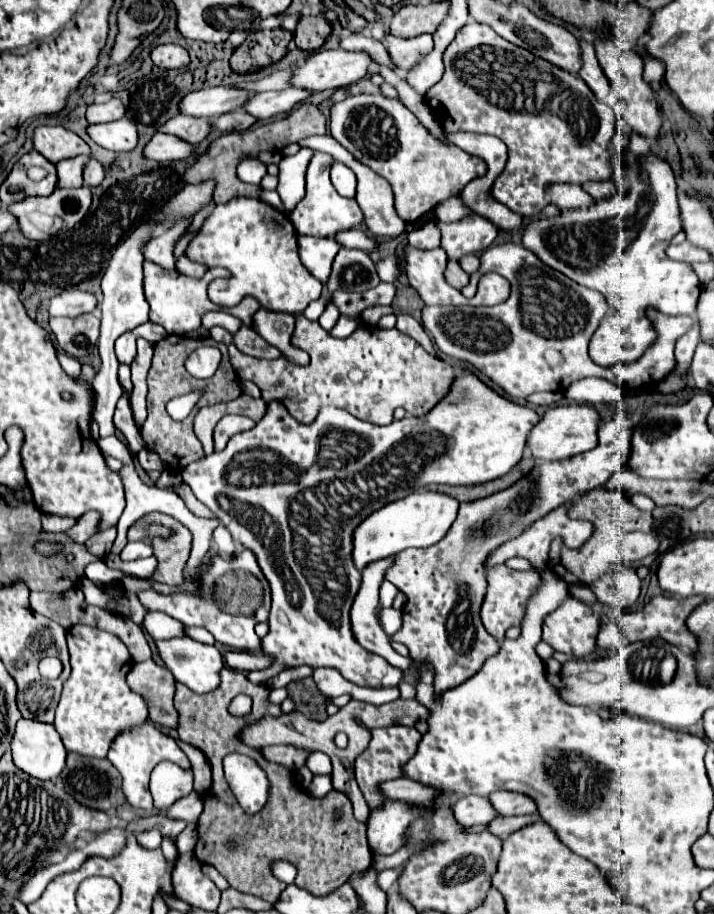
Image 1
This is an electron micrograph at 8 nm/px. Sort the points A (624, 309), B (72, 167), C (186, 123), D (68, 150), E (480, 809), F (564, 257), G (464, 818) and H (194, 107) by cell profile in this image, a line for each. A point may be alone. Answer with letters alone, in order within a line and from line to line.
A F
B
C
D
E G
H

